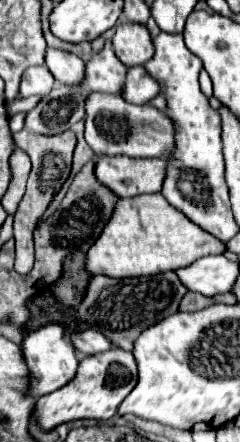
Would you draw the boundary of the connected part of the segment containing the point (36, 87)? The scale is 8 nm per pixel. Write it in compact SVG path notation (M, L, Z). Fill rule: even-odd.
M46 66L28 68L20 80L20 96L46 96L54 86L54 78Z

